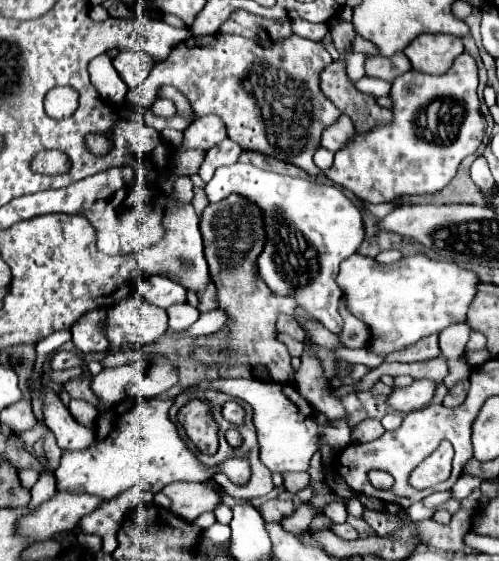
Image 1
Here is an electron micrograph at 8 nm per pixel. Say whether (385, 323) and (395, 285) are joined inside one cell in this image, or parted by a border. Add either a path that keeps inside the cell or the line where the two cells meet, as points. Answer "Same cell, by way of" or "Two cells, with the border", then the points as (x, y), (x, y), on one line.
Same cell, by way of (389, 304)

